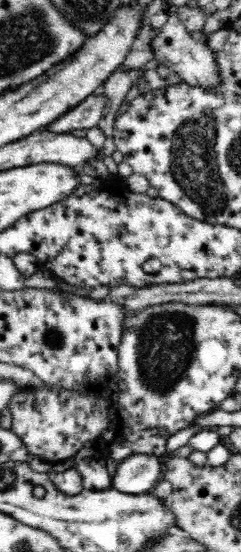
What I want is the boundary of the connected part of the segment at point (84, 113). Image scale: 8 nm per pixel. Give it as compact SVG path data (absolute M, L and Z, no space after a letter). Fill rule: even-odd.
M93 93L79 102L79 105L73 106L73 109L65 111L55 121L51 121L47 127L39 129L39 132L47 130L57 134L69 134L75 129L91 129L99 123L105 103L107 103L105 94Z

